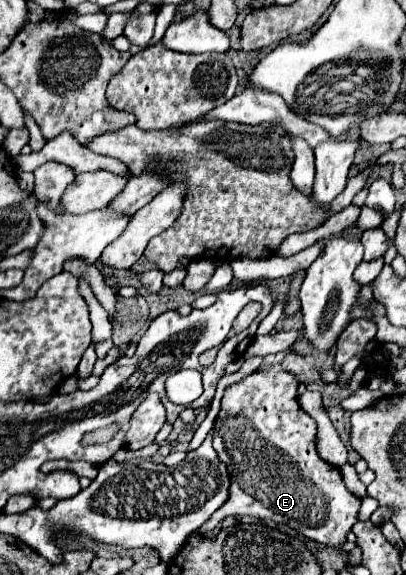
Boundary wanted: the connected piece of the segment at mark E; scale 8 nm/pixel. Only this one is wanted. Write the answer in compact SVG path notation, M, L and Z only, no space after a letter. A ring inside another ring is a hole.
M281 364L255 370L253 374L225 388L221 410L213 426L213 448L219 452L219 458L231 472L231 496L227 504L223 504L223 508L219 508L211 516L211 520L207 520L203 528L199 528L199 536L209 534L227 516L257 516L275 524L287 524L321 544L341 548L347 542L347 532L359 520L357 512L361 500L345 488L339 468L319 458L315 450L317 426L315 420L297 404L297 388L297 378L283 370Z

